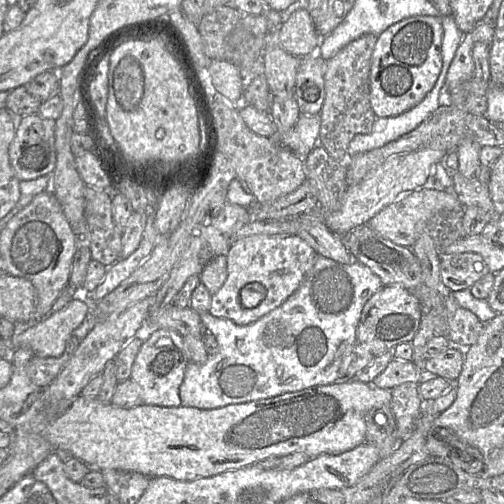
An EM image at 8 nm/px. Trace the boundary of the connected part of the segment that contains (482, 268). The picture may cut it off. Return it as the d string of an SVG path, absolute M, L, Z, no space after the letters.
M465 252L441 256L441 279L452 292L470 289L489 272L489 267L480 254Z

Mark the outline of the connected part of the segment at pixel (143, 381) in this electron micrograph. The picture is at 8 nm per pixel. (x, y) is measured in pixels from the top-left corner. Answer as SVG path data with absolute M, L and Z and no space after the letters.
M156 329L143 342L131 370L130 379L139 385L143 404L162 407L181 406L179 388L188 362L183 336L172 329Z

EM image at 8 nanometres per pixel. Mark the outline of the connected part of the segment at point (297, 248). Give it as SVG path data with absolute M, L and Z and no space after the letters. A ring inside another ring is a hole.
M257 234L234 240L227 251L227 278L220 289L211 296L209 313L230 319L245 326L257 321L280 306L300 286L312 268L318 254L301 237ZM248 283L261 283L266 289L265 298L254 308L247 309L240 303L240 290Z

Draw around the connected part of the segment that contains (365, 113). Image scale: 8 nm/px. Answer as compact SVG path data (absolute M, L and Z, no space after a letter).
M364 34L325 62L325 97L320 111L319 144L338 162L346 162L351 140L357 134L370 133L376 119L369 100L369 77L377 38L374 34Z

